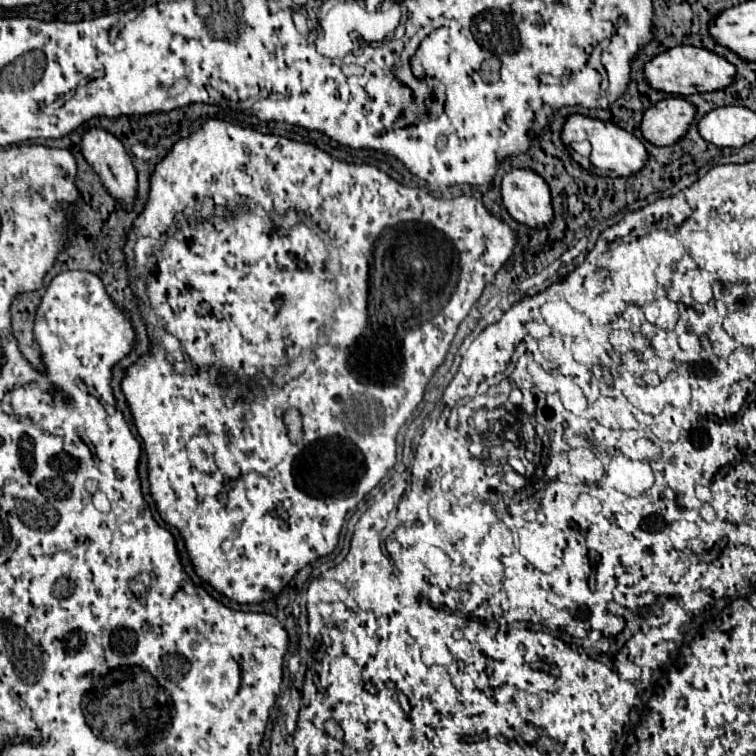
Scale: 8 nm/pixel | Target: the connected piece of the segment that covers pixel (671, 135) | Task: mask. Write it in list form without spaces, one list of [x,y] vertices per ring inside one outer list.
[[[668,97],[652,105],[642,119],[642,135],[654,145],[674,145],[696,117],[696,105],[684,97]]]

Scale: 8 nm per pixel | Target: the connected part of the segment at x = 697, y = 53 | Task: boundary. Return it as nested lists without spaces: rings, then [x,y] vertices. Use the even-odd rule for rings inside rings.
[[[680,45],[680,47],[668,49],[668,51],[656,55],[650,63],[646,63],[644,75],[654,89],[660,89],[660,91],[666,91],[672,95],[688,97],[694,93],[718,91],[718,89],[728,87],[736,79],[736,67],[730,61],[726,61],[724,57],[720,57],[708,49],[700,49],[700,47],[692,47],[692,45]]]

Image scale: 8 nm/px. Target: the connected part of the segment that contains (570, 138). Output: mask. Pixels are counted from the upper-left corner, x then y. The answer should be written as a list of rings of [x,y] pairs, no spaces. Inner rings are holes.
[[[572,115],[568,117],[564,131],[562,131],[562,141],[566,145],[566,149],[570,149],[570,155],[590,173],[598,175],[598,177],[630,177],[634,173],[640,173],[648,161],[648,151],[644,147],[644,143],[634,137],[632,133],[616,127],[614,123],[602,123],[600,119],[590,119],[584,115]],[[574,141],[590,141],[592,145],[592,153],[590,157],[582,157],[576,151],[572,151],[570,143]]]

